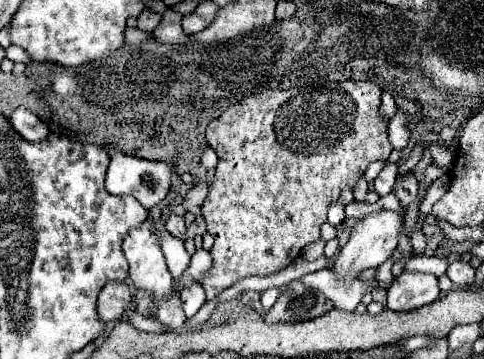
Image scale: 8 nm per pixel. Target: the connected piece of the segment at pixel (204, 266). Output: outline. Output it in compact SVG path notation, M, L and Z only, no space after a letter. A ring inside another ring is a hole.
M198 249L194 255L192 255L192 261L190 261L190 267L186 269L186 273L176 281L176 289L180 291L184 281L188 281L188 277L192 277L192 281L202 281L202 275L212 267L212 257L206 249Z

